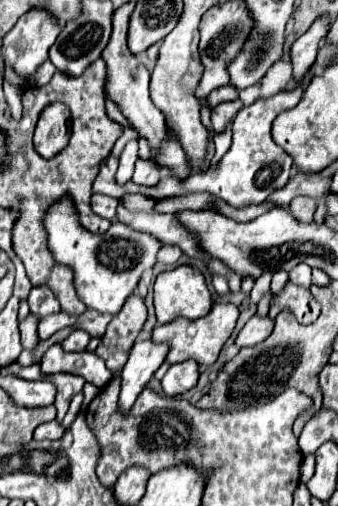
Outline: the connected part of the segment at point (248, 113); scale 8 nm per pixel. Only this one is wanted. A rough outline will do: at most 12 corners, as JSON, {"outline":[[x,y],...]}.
{"outline":[[302,87],[256,99],[234,117],[232,147],[186,183],[146,195],[208,191],[244,209],[286,185],[292,157],[270,125]]}

